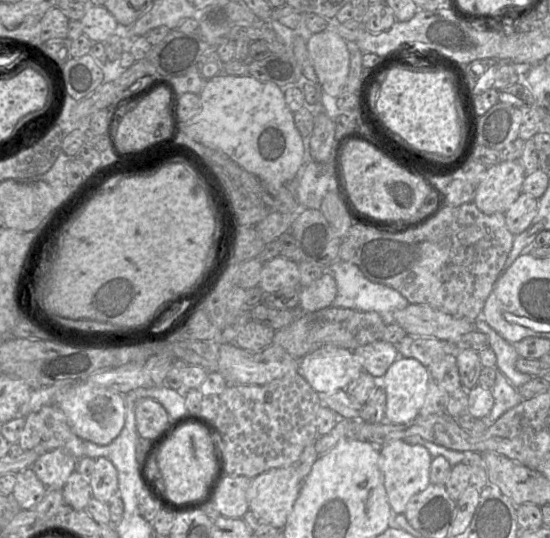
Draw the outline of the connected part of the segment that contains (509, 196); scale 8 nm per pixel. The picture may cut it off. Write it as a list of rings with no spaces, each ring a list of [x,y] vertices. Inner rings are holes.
[[[502,161],[488,167],[484,178],[476,185],[473,203],[484,214],[505,214],[522,193],[522,183],[526,172],[518,161]]]

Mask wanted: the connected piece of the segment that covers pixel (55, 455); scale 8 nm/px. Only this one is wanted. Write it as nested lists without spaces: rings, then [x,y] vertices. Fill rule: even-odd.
[[[63,448],[41,455],[31,466],[47,489],[62,489],[75,470],[77,459]]]

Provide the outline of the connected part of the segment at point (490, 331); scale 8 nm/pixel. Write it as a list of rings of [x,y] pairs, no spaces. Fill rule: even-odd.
[[[483,318],[475,321],[475,330],[487,335],[489,347],[496,354],[496,368],[504,374],[515,388],[521,387],[532,379],[533,376],[522,373],[517,369],[516,362],[520,356],[514,344],[505,340]]]

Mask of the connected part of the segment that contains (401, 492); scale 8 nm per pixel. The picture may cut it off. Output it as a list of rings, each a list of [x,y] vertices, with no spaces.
[[[393,440],[379,447],[379,467],[389,504],[394,514],[404,514],[412,496],[427,488],[430,482],[432,456],[422,445],[409,444],[405,440]]]

